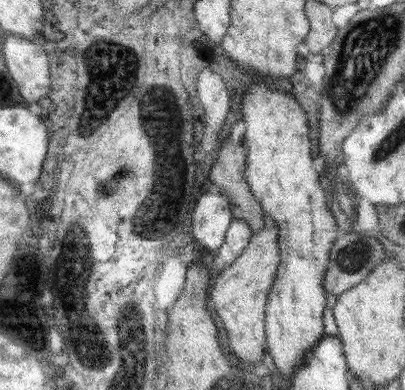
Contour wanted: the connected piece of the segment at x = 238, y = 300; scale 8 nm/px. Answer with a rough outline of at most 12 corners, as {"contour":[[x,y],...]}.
{"contour":[[275,223],[208,292],[229,351],[259,363],[280,264]]}

